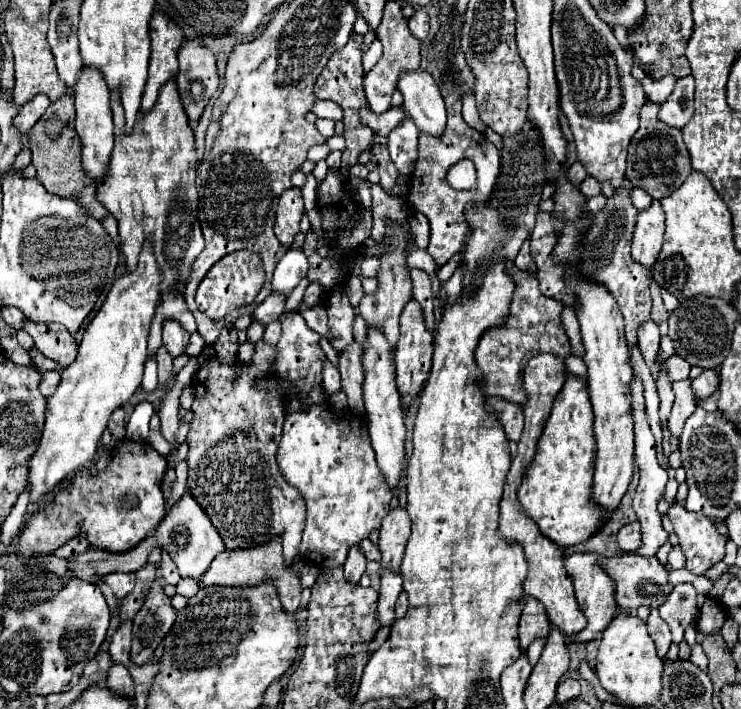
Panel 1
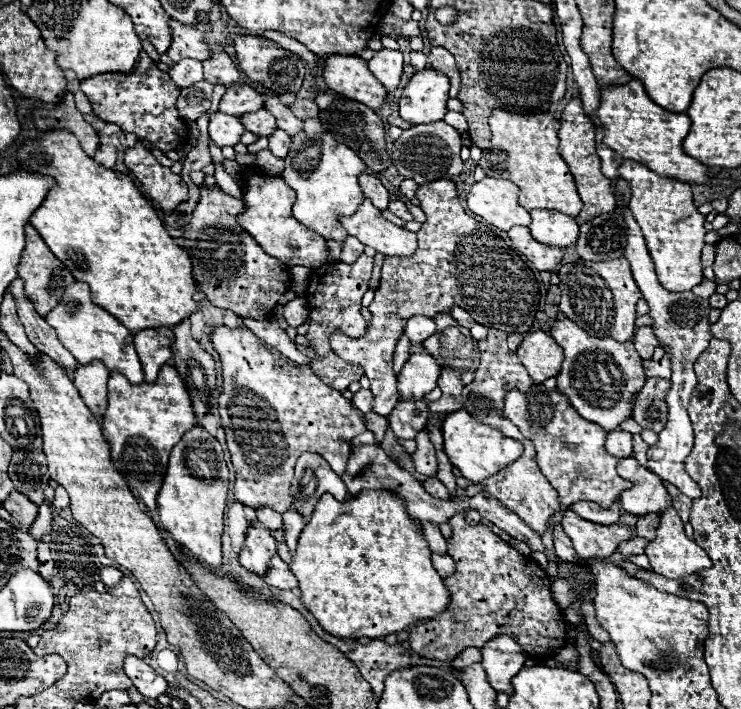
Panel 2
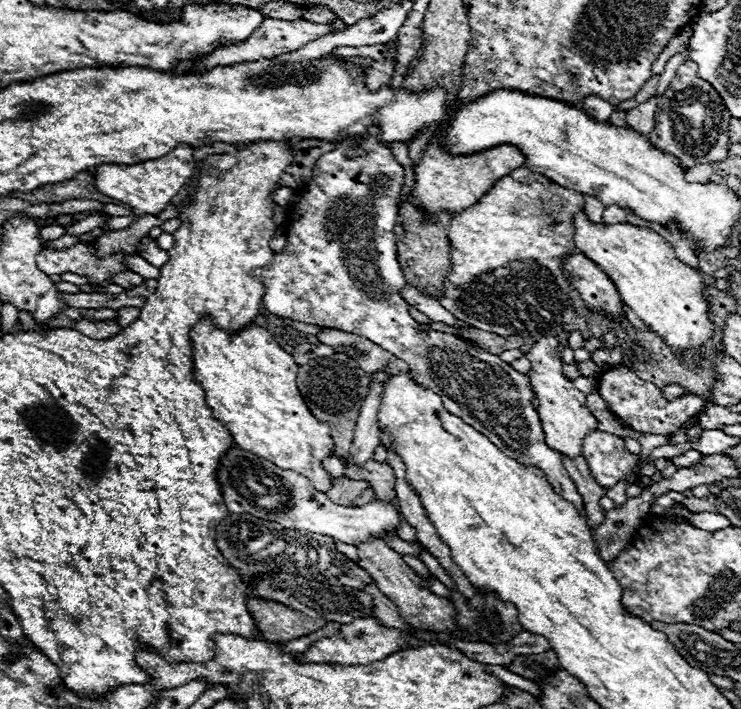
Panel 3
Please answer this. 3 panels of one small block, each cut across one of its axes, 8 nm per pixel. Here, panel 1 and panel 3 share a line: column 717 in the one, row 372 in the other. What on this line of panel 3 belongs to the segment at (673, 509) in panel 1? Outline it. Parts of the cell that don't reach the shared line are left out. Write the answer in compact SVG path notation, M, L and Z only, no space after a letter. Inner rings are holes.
M546 336L544 342L536 342L530 352L524 356L530 360L530 388L534 390L534 396L538 400L538 414L542 418L542 428L546 434L546 442L556 452L568 454L570 458L576 458L582 454L582 440L590 430L596 430L596 420L586 408L586 394L574 388L574 382L568 380L562 374L562 360L556 356L558 340L554 336Z

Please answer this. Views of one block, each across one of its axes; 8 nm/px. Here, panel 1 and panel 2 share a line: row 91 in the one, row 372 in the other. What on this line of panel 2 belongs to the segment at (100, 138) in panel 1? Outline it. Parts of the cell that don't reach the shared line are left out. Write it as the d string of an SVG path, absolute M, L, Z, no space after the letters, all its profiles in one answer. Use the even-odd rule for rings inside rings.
M92 362L88 366L78 366L74 372L74 386L78 388L82 400L94 414L106 412L106 382L108 368L102 362Z

